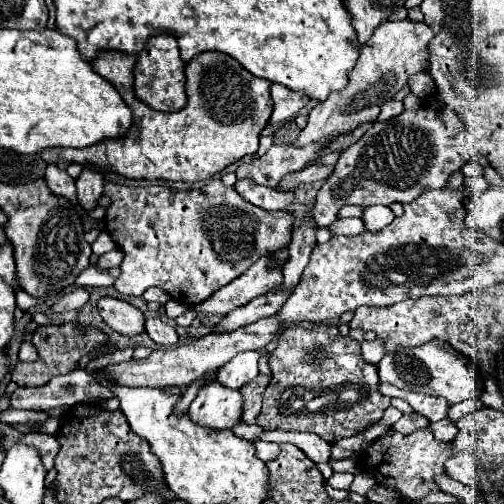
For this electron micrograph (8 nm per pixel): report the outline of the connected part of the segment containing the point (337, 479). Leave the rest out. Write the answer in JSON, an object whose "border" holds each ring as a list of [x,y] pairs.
{"border":[[[334,472],[334,474],[330,476],[328,484],[330,484],[332,488],[348,490],[348,488],[350,488],[350,484],[352,484],[352,480],[354,480],[354,474],[342,474],[342,472]]]}

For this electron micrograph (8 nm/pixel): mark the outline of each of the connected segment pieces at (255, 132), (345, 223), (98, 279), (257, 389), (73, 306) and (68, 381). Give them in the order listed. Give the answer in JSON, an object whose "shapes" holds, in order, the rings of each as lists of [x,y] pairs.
{"shapes":[[[[104,50],[92,60],[94,70],[112,82],[132,110],[134,124],[126,136],[100,140],[84,148],[46,148],[40,152],[46,162],[56,162],[62,168],[70,162],[78,162],[82,166],[108,168],[126,178],[200,182],[258,150],[258,136],[272,114],[268,80],[252,76],[238,60],[232,60],[232,56],[222,52],[202,52],[186,64],[186,106],[178,112],[158,112],[134,96],[134,60],[134,54],[118,50]]],[[[338,218],[336,224],[330,224],[333,235],[356,236],[366,232],[366,224],[362,218]]],[[[91,264],[77,276],[75,285],[78,287],[113,286],[115,280],[108,271],[100,270],[96,265]]],[[[258,374],[256,380],[252,380],[250,384],[242,386],[240,392],[244,396],[244,408],[242,408],[242,422],[246,424],[256,424],[256,418],[260,414],[262,408],[262,392],[268,386],[268,378],[264,374]]],[[[76,288],[74,292],[62,296],[50,310],[52,310],[54,314],[60,314],[60,312],[64,312],[64,310],[78,310],[78,308],[82,308],[82,306],[86,304],[86,300],[88,300],[88,290]]],[[[78,368],[66,376],[54,376],[48,384],[36,388],[16,388],[10,394],[10,408],[16,410],[52,410],[60,406],[86,404],[92,398],[110,398],[112,394],[98,384],[94,374]]]]}

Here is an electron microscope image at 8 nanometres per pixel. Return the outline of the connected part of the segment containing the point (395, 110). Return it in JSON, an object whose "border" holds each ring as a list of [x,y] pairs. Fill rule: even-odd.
{"border":[[[390,100],[390,102],[386,102],[386,104],[382,106],[382,112],[380,112],[378,120],[380,120],[380,122],[386,122],[386,120],[390,120],[390,118],[394,118],[394,116],[400,116],[402,112],[404,112],[404,106],[402,106],[402,102]]]}

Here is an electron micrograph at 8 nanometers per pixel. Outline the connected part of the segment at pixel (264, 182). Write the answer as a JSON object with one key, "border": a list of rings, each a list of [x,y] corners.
{"border":[[[272,144],[264,156],[254,158],[250,162],[242,162],[236,170],[236,176],[238,178],[250,176],[260,186],[276,188],[276,184],[284,174],[304,168],[326,148],[328,144],[308,144],[308,146]]]}

